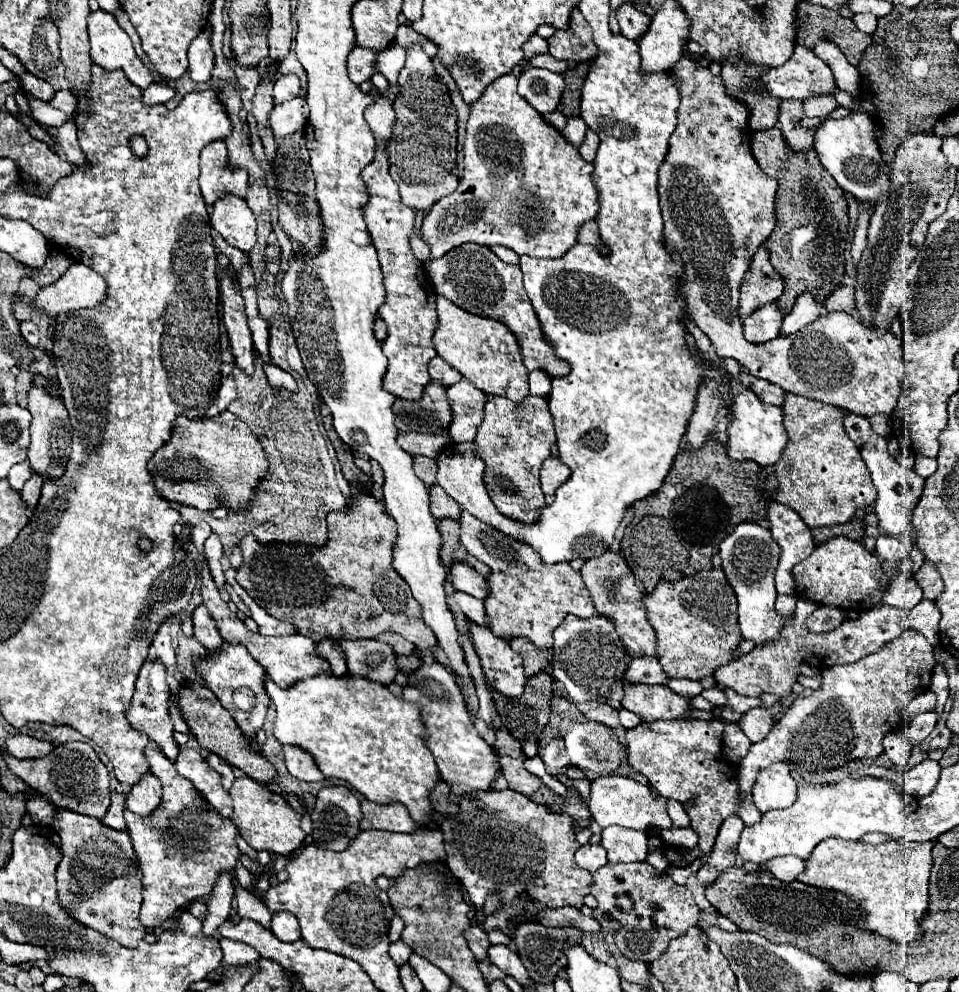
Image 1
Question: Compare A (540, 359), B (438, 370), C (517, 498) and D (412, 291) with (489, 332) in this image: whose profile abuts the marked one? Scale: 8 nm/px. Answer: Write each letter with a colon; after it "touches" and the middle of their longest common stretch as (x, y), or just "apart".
A: touches (493, 318)
B: touches (451, 365)
C: touches (509, 398)
D: touches (436, 326)

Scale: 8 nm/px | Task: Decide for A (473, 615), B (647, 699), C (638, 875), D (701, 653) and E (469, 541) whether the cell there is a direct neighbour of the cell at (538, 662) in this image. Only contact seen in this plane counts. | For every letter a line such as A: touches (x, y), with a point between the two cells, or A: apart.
A: apart
B: apart
C: apart
D: apart
E: touches (531, 642)

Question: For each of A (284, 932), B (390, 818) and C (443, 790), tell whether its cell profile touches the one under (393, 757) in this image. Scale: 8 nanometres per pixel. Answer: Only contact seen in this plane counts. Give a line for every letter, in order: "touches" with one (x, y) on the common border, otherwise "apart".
A: apart
B: touches (396, 802)
C: touches (430, 796)

